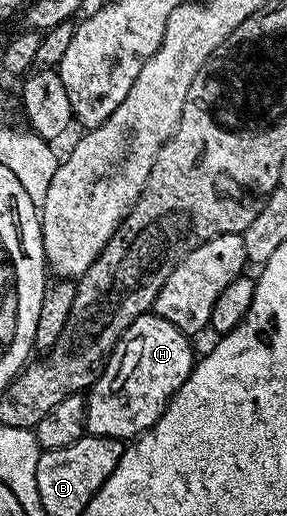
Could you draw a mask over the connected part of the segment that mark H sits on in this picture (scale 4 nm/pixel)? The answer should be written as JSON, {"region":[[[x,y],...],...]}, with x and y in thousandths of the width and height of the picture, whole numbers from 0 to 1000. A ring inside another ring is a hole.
{"region":[[[537,603],[463,618],[401,667],[345,733],[300,756],[300,837],[321,847],[467,851],[530,831],[679,709],[686,682],[666,661],[655,647],[603,634],[589,618],[561,618]]]}

